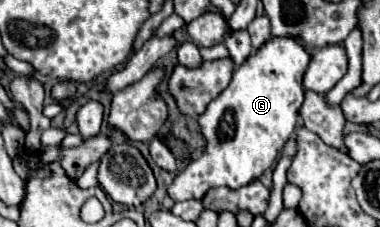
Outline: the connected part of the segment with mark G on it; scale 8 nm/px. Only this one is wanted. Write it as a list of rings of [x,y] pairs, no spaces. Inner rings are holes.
[[[272,38],[258,48],[234,72],[226,90],[198,116],[200,132],[206,140],[202,158],[190,162],[176,174],[168,186],[168,196],[174,202],[190,198],[202,200],[212,188],[226,186],[238,190],[260,178],[274,164],[296,128],[298,110],[304,100],[302,76],[308,62],[310,54],[294,38]]]

